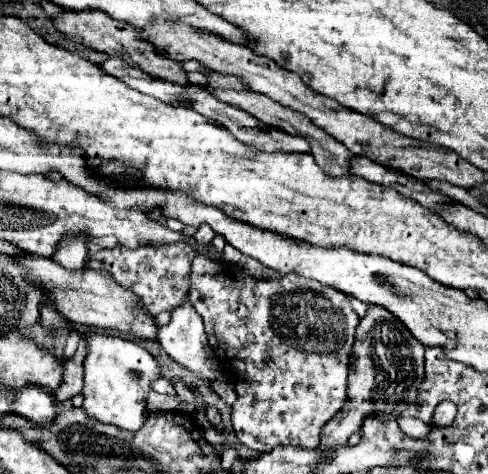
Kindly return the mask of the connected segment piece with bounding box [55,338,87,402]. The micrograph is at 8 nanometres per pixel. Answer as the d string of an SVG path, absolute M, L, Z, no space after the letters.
M81 338L75 356L65 364L63 384L56 390L55 398L59 402L80 394L83 387L83 360L87 354L87 342Z

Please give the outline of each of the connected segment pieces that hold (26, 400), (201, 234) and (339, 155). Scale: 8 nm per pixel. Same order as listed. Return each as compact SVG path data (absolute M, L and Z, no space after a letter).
M17 388L19 392L19 404L15 404L15 410L25 416L31 424L37 428L49 428L57 414L57 408L51 400L51 396L43 388Z
M203 224L203 226L193 234L193 238L195 238L195 242L197 242L197 244L207 246L207 244L215 238L215 234L211 232L211 228L207 228L207 224Z
M331 136L323 140L307 138L311 144L311 154L321 170L325 170L329 176L343 176L349 174L349 158L353 156L347 148L343 148L337 140Z

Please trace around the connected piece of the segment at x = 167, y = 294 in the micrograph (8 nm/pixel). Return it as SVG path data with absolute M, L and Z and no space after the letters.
M175 242L175 244L161 244L161 248L157 246L139 246L139 248L125 248L125 246L117 246L113 250L105 250L105 258L103 258L103 250L99 250L97 254L89 256L87 266L89 268L99 268L99 270L107 270L117 284L121 284L125 290L131 290L139 302L143 304L145 312L149 316L157 316L159 312L171 312L171 308L179 306L179 302L185 300L187 292L189 292L189 270L191 270L191 260L197 256L197 252L187 244L187 242Z

